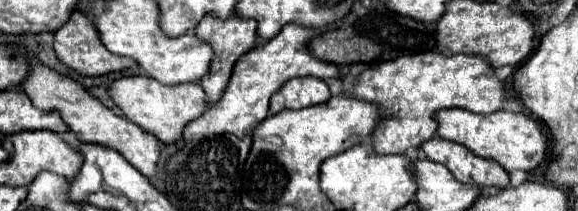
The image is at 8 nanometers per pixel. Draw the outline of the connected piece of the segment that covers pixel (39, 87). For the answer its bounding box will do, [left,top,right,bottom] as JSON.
[19,65,159,177]

